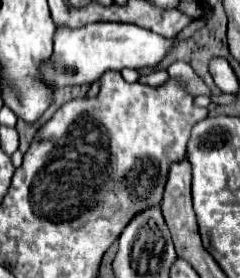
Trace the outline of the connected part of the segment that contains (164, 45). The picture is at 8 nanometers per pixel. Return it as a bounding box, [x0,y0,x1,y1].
[43,23,173,89]

